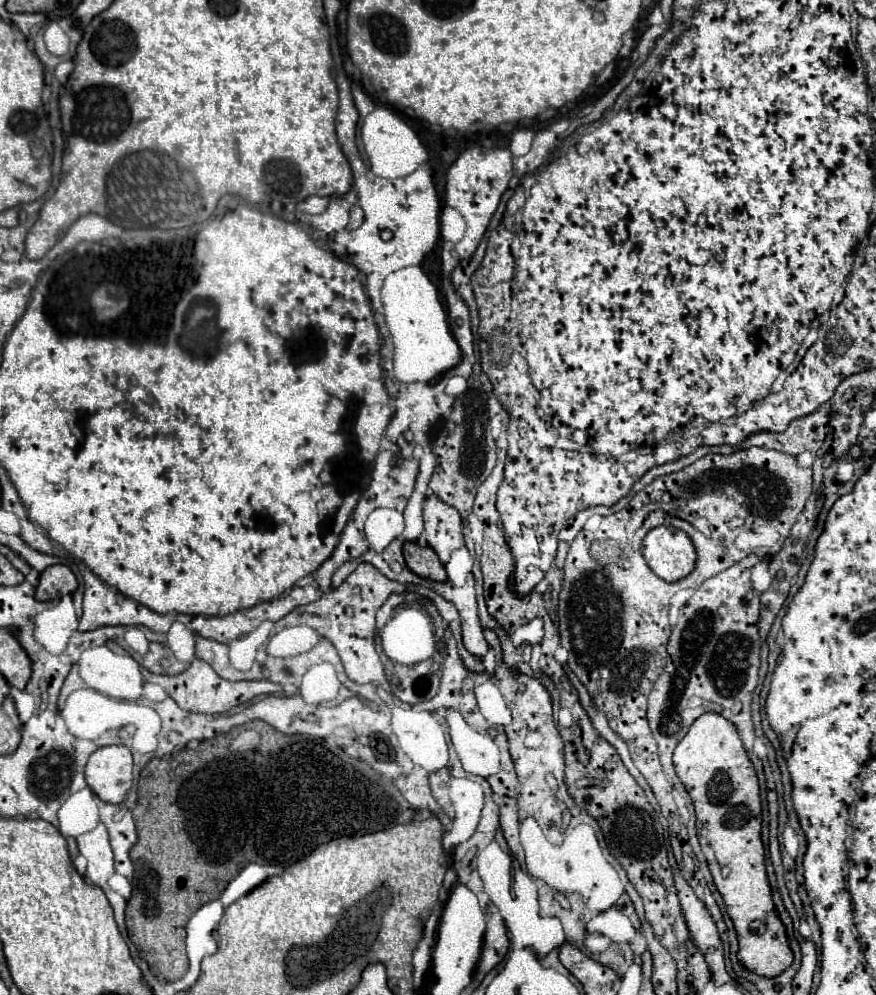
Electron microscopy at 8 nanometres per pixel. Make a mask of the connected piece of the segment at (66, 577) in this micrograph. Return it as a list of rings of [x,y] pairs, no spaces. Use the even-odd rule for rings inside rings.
[[[56,564],[46,568],[40,574],[38,586],[36,586],[36,598],[46,602],[46,600],[58,600],[66,594],[72,594],[78,588],[78,580],[72,574],[72,570],[64,564]]]

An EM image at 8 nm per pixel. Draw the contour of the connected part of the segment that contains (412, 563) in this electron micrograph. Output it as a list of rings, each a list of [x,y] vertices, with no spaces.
[[[406,542],[404,558],[406,558],[406,566],[418,576],[436,582],[446,582],[446,570],[438,560],[438,554],[430,546],[418,546],[416,542]]]

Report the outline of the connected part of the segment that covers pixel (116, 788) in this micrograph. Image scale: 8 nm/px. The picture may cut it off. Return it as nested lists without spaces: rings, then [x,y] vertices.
[[[102,746],[90,756],[84,774],[100,800],[122,804],[132,786],[132,752],[126,746]]]

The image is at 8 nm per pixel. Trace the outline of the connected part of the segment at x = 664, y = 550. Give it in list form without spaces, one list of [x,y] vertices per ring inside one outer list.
[[[674,526],[652,528],[642,540],[642,554],[650,570],[666,582],[686,578],[696,562],[692,540]]]

